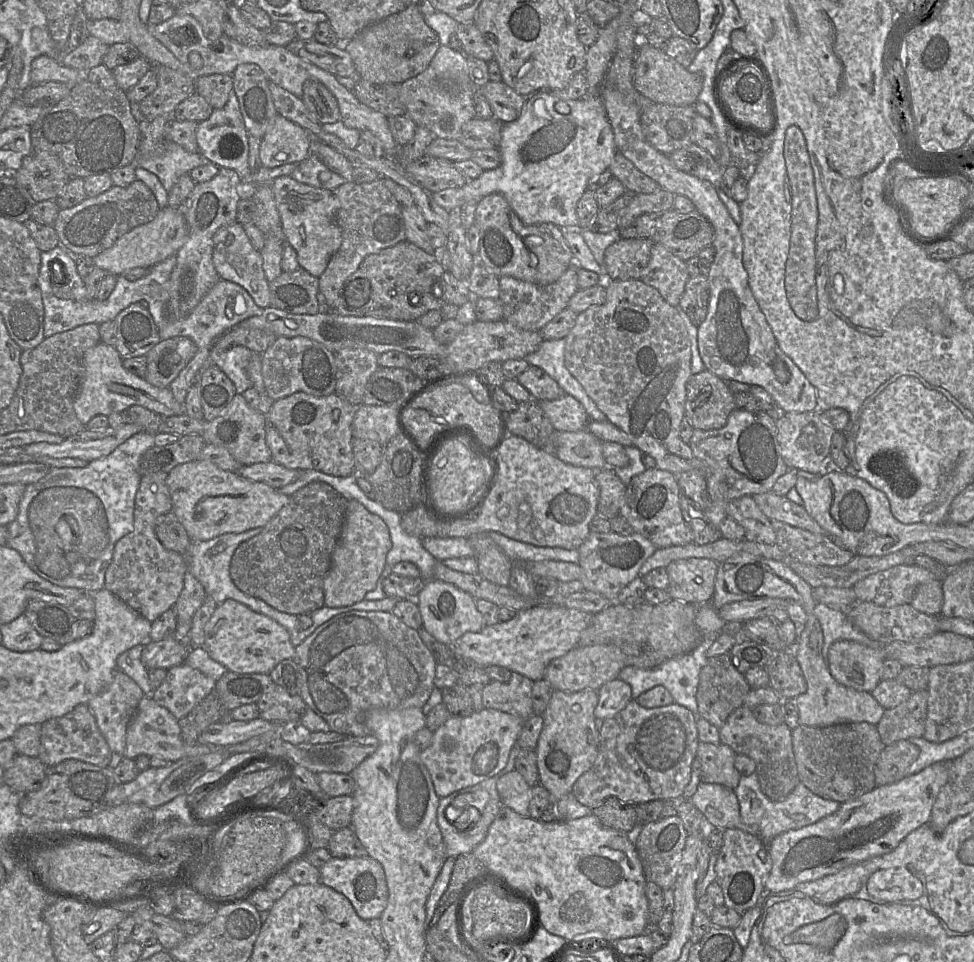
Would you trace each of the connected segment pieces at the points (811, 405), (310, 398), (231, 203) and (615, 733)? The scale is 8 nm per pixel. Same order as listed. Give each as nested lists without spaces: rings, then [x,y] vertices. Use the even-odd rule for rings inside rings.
[[[633,21],[623,24],[617,32],[617,47],[612,61],[606,73],[601,89],[601,96],[612,126],[617,151],[630,160],[642,173],[658,183],[660,189],[665,189],[675,195],[683,195],[689,198],[700,214],[709,220],[715,230],[712,246],[715,248],[715,258],[707,269],[707,278],[710,288],[708,313],[705,320],[698,326],[698,349],[700,357],[707,370],[723,379],[724,381],[738,381],[749,386],[756,385],[764,388],[775,400],[777,405],[786,413],[811,412],[820,410],[821,403],[816,393],[816,388],[809,382],[799,367],[778,346],[776,338],[761,311],[748,282],[748,274],[743,265],[743,238],[739,225],[731,217],[727,207],[718,196],[716,188],[708,181],[687,174],[676,168],[669,154],[664,154],[653,147],[645,138],[642,125],[642,110],[638,106],[640,93],[633,85],[633,68],[636,57],[636,28]],[[781,360],[787,366],[790,379],[787,383],[779,382],[774,371],[773,363]]]
[[[295,392],[274,401],[265,415],[266,444],[272,460],[288,469],[350,476],[355,471],[352,449],[355,410],[356,407],[336,392],[326,396]]]
[[[220,168],[214,178],[196,184],[180,206],[188,225],[188,238],[176,253],[176,264],[169,279],[169,318],[183,319],[188,316],[220,280],[212,260],[213,237],[219,228],[236,222],[237,204],[240,200],[236,188],[240,181],[240,176],[234,170]]]
[[[632,698],[624,709],[603,720],[598,756],[590,769],[576,780],[572,795],[592,810],[610,797],[633,804],[682,797],[691,779],[691,766],[700,742],[696,719],[688,708],[675,702],[666,706],[645,708]]]

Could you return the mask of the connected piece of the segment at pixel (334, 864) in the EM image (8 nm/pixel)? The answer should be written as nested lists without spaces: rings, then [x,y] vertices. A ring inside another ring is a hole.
[[[369,856],[342,859],[331,857],[319,869],[319,881],[343,894],[350,901],[357,915],[365,921],[380,919],[387,905],[388,891],[383,867]]]

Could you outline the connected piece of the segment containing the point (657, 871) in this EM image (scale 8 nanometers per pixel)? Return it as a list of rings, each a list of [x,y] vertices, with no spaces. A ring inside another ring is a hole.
[[[678,815],[670,816],[656,822],[650,822],[643,826],[635,848],[642,862],[647,882],[654,882],[663,890],[673,889],[687,836],[688,833]]]

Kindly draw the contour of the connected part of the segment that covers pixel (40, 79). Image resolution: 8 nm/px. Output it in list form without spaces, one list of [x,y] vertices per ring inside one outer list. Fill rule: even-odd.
[[[39,56],[31,64],[31,86],[47,82],[75,85],[83,79],[86,79],[86,73],[64,67],[61,63],[48,56]]]

